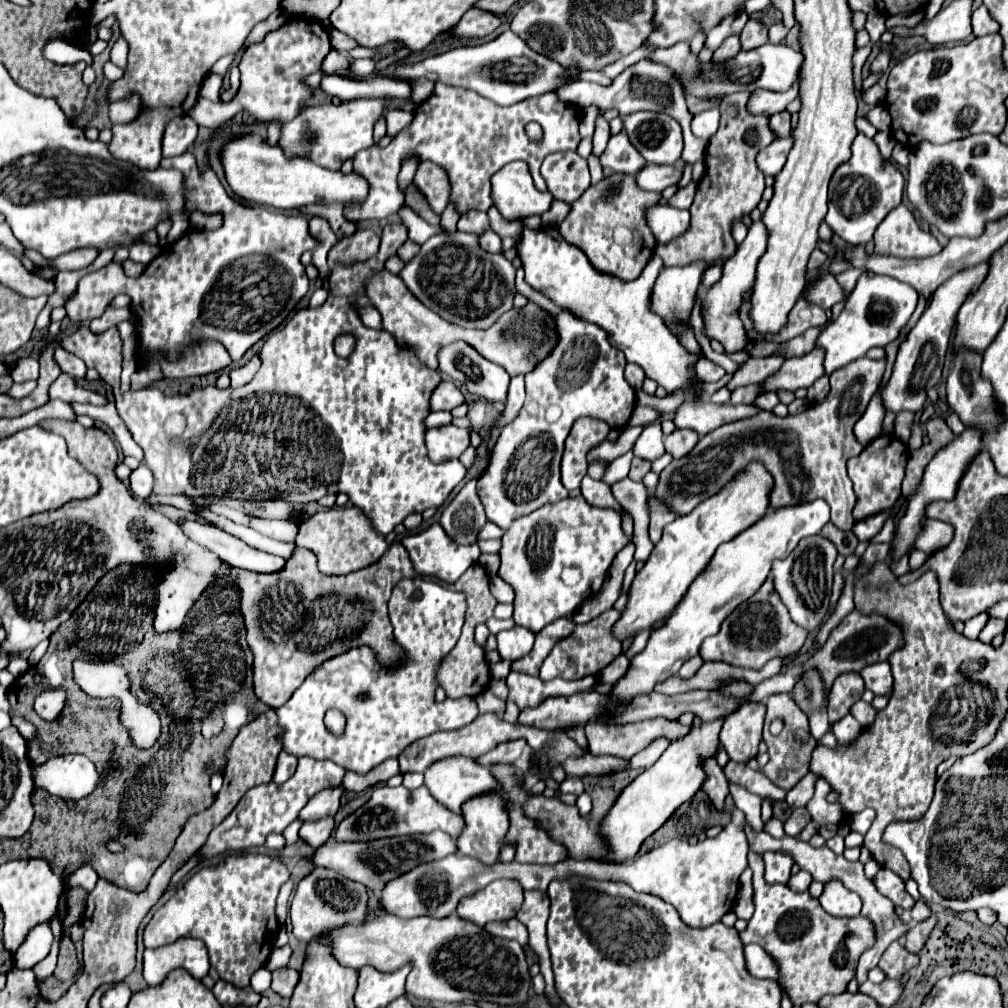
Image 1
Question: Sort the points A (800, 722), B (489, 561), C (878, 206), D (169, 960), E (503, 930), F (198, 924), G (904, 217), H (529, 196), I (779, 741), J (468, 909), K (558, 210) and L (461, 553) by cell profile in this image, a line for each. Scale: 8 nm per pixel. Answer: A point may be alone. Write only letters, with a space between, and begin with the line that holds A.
A I
B
C
D
E
F
G
H
J
K
L

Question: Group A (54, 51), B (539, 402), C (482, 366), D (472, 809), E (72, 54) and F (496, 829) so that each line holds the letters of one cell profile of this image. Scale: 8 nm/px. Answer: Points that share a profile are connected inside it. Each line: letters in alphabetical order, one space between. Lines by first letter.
A E
B
C
D F

